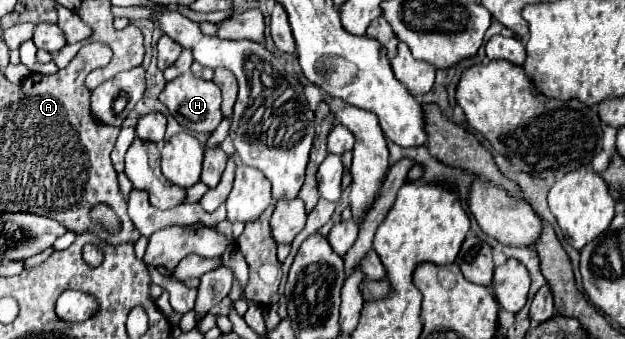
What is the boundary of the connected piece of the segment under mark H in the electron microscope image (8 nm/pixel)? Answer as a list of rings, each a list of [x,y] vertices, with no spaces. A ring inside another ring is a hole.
[[[184,48],[180,58],[170,68],[164,70],[168,84],[160,94],[160,102],[166,104],[166,108],[170,110],[170,114],[176,118],[176,122],[182,128],[186,128],[190,132],[214,132],[222,120],[220,88],[214,82],[206,82],[202,78],[196,78],[190,72],[190,64],[192,64],[192,52]]]

